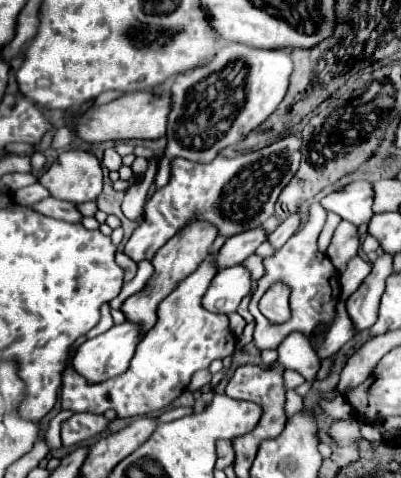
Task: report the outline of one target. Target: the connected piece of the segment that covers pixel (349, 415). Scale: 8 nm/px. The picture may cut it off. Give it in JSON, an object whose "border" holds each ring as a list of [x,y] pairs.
{"border":[[[338,395],[334,401],[318,403],[318,405],[322,407],[324,413],[328,413],[328,415],[332,415],[332,417],[336,417],[336,419],[342,419],[342,421],[346,421],[346,419],[354,419],[354,413],[350,411],[352,407],[348,405],[348,401],[346,401],[342,395]]]}

